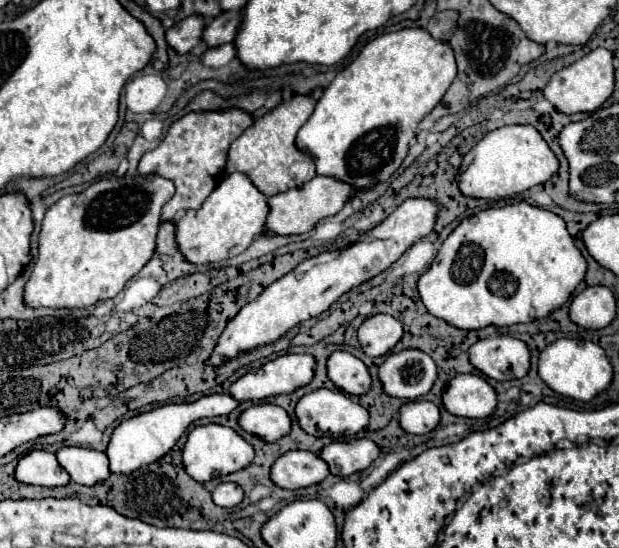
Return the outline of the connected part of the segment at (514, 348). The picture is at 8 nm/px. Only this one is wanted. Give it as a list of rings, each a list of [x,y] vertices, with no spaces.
[[[493,336],[469,348],[469,362],[493,380],[523,378],[529,370],[529,350],[525,342],[511,336]]]

